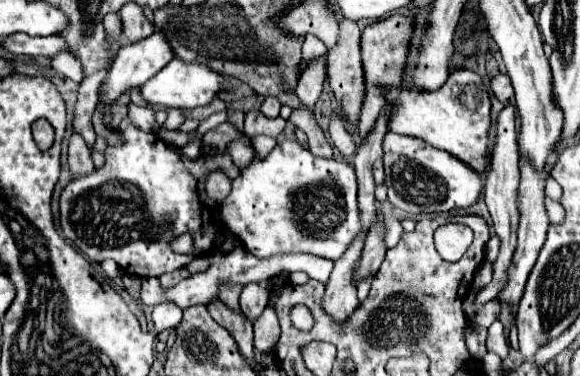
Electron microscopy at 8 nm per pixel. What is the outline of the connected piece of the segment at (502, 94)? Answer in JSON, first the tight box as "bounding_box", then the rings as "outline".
{"bounding_box":[491,75,513,103],"outline":[[[497,75],[491,81],[491,91],[501,103],[507,103],[513,99],[513,85],[511,85],[511,79],[507,75]]]}

